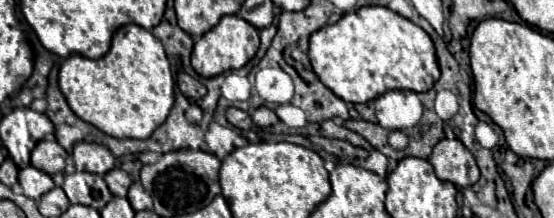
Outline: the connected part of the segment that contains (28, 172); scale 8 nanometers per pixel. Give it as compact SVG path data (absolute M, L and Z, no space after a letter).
M34 166L22 168L18 172L18 182L22 186L24 196L28 196L32 200L40 200L42 194L46 194L46 192L50 192L54 188L52 178L46 172L42 172L42 170L34 168Z

